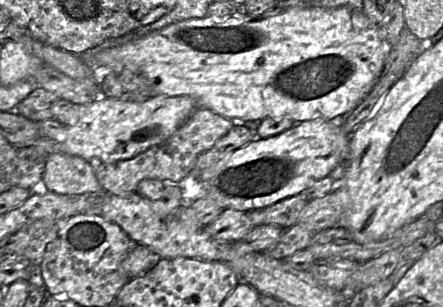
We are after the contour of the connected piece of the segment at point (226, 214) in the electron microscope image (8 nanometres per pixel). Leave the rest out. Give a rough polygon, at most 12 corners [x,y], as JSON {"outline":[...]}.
{"outline":[[226,208],[204,230],[239,241],[255,227],[247,212]]}

